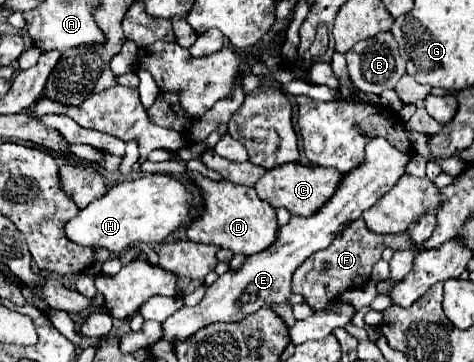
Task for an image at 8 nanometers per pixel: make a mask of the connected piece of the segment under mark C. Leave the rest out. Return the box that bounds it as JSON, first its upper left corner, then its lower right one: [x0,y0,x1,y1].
[255,163,343,217]

